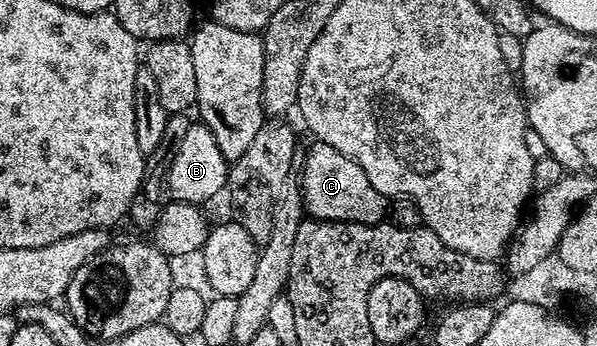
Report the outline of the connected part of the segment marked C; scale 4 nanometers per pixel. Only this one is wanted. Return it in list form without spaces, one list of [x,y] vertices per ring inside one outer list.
[[[315,142],[308,150],[305,150],[305,157],[301,167],[301,185],[303,188],[303,205],[306,213],[312,219],[330,222],[360,222],[361,224],[375,225],[388,217],[389,202],[383,197],[373,184],[369,184],[369,176],[349,156],[341,156],[337,148],[329,148],[329,144]]]

